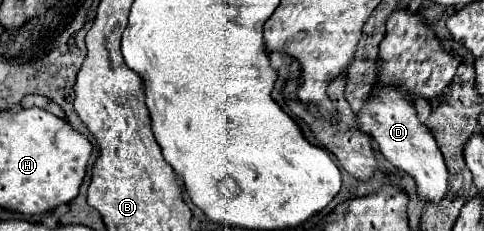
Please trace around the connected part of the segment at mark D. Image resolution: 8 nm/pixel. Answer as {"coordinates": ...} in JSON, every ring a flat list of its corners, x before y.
{"coordinates":[[383,86,367,100,363,110,357,114,359,116,359,126,363,132,371,134,373,140,379,144,381,154,399,170,405,170,413,176,417,184,417,194,419,200,423,202,433,202,439,204,447,192,447,166,445,160,435,144,433,134,429,132,427,126,423,126,417,120,415,106,409,96,405,96,399,88,395,86]]}

